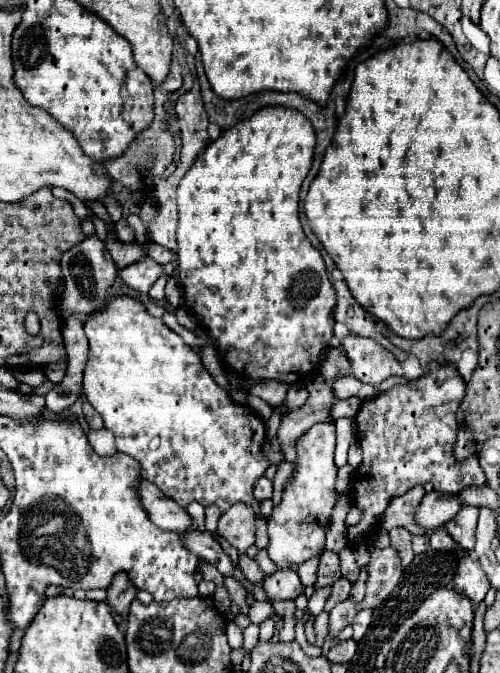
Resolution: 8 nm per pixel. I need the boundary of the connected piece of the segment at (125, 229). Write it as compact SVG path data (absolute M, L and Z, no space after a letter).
M121 218L119 222L115 222L115 230L117 230L117 236L119 236L121 242L133 242L133 240L135 240L133 230L131 230L131 226L127 224L125 218Z

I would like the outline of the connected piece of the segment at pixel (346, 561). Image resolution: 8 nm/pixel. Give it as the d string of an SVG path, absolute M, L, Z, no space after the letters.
M349 547L342 548L338 553L342 576L354 583L359 576L360 567L357 565L354 555Z

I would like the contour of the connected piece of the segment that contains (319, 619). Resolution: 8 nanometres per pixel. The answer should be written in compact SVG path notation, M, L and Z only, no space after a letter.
M324 611L315 618L316 621L314 621L314 628L316 634L316 643L324 643L324 638L327 635L328 617L328 612Z

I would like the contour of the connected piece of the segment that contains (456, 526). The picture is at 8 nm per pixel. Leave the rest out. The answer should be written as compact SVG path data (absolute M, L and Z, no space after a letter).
M461 506L461 510L457 512L457 518L453 518L453 522L447 522L445 530L451 534L451 538L459 546L473 550L473 546L475 546L475 526L477 526L477 508Z

